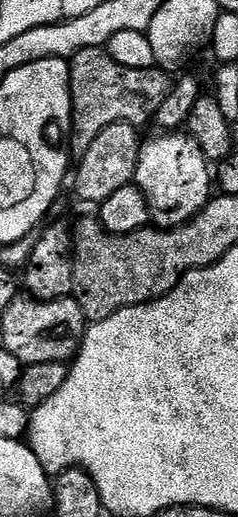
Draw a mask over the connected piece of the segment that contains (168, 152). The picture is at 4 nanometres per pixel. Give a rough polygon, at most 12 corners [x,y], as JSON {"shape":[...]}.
{"shape":[[190,134],[140,145],[134,185],[172,230],[211,201],[213,166]]}

